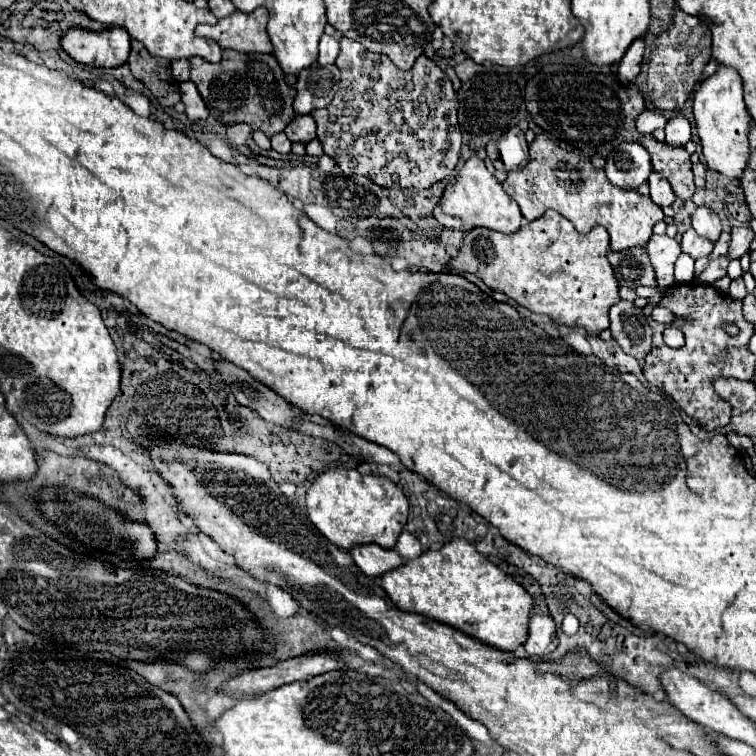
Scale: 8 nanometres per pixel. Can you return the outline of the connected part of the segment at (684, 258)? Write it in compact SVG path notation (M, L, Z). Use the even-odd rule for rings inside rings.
M680 254L676 260L676 270L674 278L682 284L688 284L694 280L694 260L688 254Z

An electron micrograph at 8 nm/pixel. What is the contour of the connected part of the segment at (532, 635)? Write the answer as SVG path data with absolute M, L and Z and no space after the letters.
M548 614L532 616L528 638L524 642L526 656L544 656L556 648L556 626Z

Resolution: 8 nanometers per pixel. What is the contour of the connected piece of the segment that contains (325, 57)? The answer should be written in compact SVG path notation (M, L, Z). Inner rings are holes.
M324 34L324 36L320 38L320 56L318 56L318 62L320 62L322 66L334 64L338 52L340 52L338 36L328 36L328 34Z

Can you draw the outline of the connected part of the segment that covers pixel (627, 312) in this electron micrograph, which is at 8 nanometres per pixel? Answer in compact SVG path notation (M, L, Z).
M620 300L610 308L610 332L626 354L634 356L636 360L644 360L648 356L652 348L652 330L642 310L636 308L634 302Z

